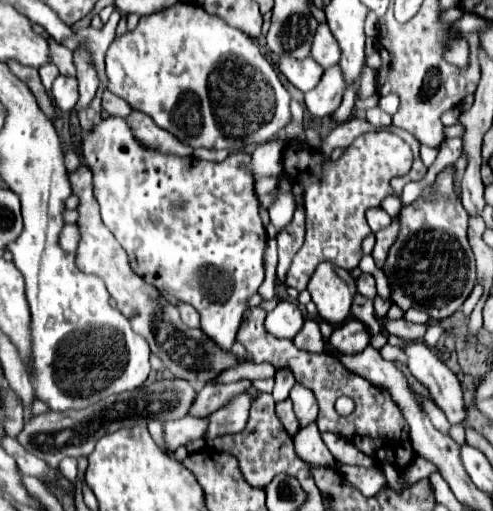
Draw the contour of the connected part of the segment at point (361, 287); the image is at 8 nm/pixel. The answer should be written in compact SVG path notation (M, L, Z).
M361 274L359 278L357 278L357 290L363 294L363 296L367 296L367 298L375 298L377 296L377 290L375 290L375 278L371 276L371 274Z

